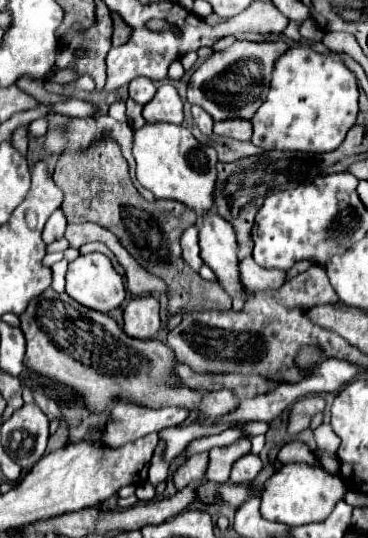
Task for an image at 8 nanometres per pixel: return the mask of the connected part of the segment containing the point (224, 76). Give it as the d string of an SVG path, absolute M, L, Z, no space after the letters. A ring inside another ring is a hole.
M237 40L223 52L213 52L191 76L187 88L187 100L191 104L201 106L211 114L213 120L229 120L229 118L253 118L261 102L267 98L271 70L275 60L285 54L291 46L283 40L279 42L249 42ZM219 80L219 84L211 84ZM253 82L253 84L251 84ZM251 84L251 86L249 86Z

